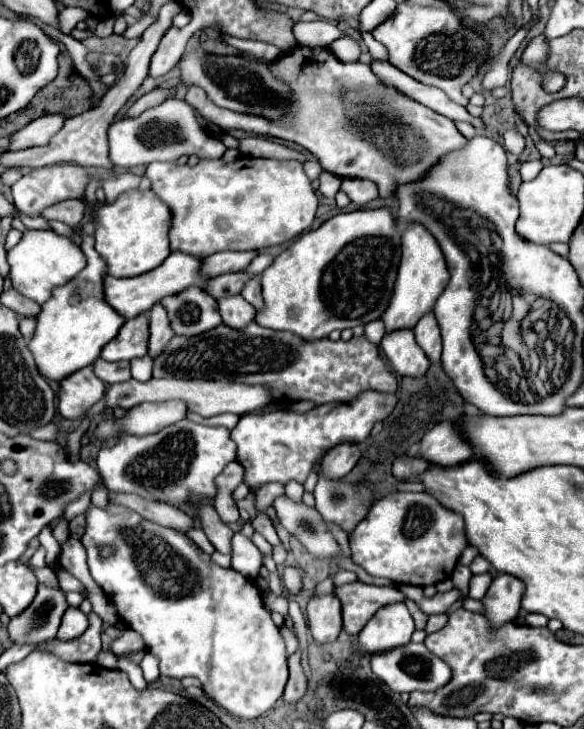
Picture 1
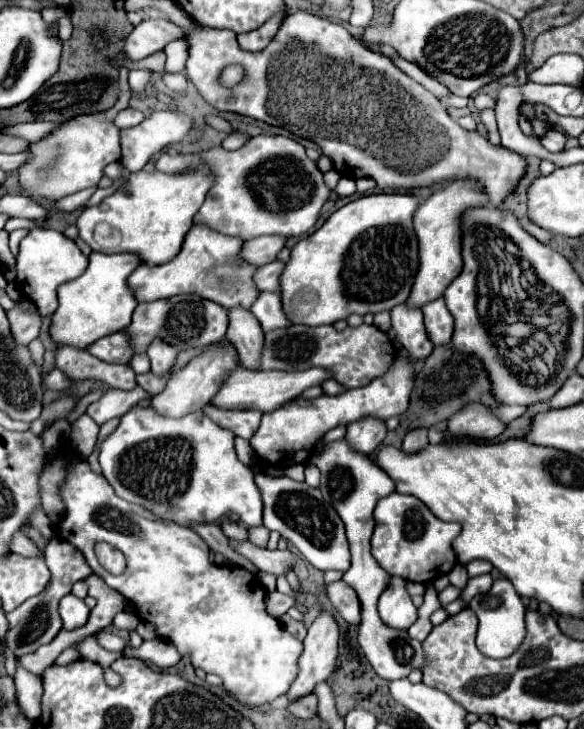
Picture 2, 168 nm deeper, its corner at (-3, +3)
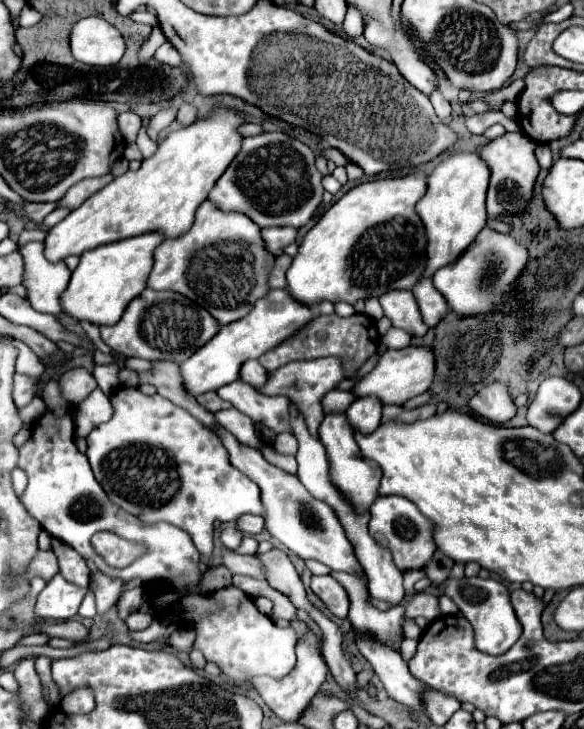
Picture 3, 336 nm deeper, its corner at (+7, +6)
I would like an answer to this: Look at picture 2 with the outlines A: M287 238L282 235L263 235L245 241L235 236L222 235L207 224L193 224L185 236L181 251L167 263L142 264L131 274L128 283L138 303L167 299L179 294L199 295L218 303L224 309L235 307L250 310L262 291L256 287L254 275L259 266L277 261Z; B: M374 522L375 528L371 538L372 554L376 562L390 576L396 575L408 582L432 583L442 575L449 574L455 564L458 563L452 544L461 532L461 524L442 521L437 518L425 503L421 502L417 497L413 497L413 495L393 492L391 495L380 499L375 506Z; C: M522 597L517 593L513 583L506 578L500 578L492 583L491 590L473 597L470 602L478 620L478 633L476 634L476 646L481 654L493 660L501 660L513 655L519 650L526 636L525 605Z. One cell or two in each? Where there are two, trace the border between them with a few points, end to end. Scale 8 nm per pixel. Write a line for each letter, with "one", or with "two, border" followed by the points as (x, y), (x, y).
A: two, border (246, 241), (241, 249), (241, 255), (248, 263), (258, 266)
B: one
C: one

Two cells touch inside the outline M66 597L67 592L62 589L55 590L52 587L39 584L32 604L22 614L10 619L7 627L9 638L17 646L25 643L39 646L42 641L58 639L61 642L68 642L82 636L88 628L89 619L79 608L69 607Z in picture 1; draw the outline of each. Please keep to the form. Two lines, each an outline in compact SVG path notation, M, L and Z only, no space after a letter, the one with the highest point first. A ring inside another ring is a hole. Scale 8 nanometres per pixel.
M39 584L39 586L37 586L36 597L34 597L32 604L30 604L22 614L10 619L7 627L9 638L11 638L17 646L25 643L32 643L39 646L42 641L56 639L62 621L62 615L64 615L64 612L69 608L66 597L67 592L62 589L55 590L52 587Z
M69 607L64 615L57 632L56 639L61 642L72 641L86 632L89 619L79 608Z

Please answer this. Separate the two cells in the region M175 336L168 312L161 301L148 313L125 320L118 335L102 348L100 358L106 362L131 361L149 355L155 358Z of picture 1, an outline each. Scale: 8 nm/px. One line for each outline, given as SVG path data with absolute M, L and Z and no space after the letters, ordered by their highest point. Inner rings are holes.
M161 301L152 306L147 316L149 317L148 355L153 359L163 353L163 348L175 334L168 318L168 312L162 306Z
M147 313L139 314L136 318L125 320L122 324L118 335L110 340L104 348L102 348L100 358L106 362L131 361L142 356L148 355L149 342L149 317Z

